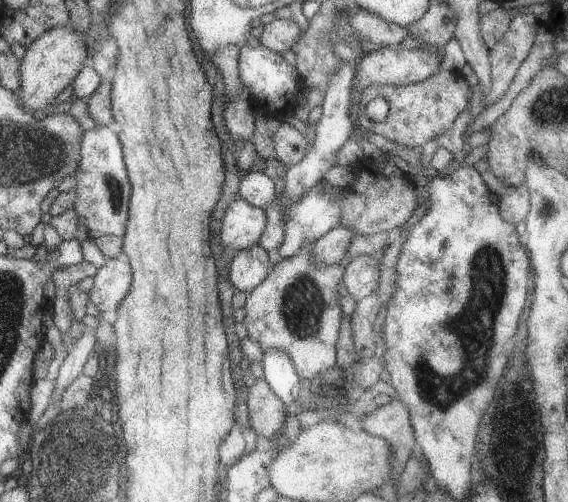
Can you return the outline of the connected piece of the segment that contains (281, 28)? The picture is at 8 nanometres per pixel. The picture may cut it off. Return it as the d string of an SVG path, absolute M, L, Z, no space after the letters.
M279 18L279 20L271 20L269 24L263 26L259 44L263 48L269 48L279 54L279 52L291 50L291 46L299 40L299 36L301 36L301 28L295 20Z

